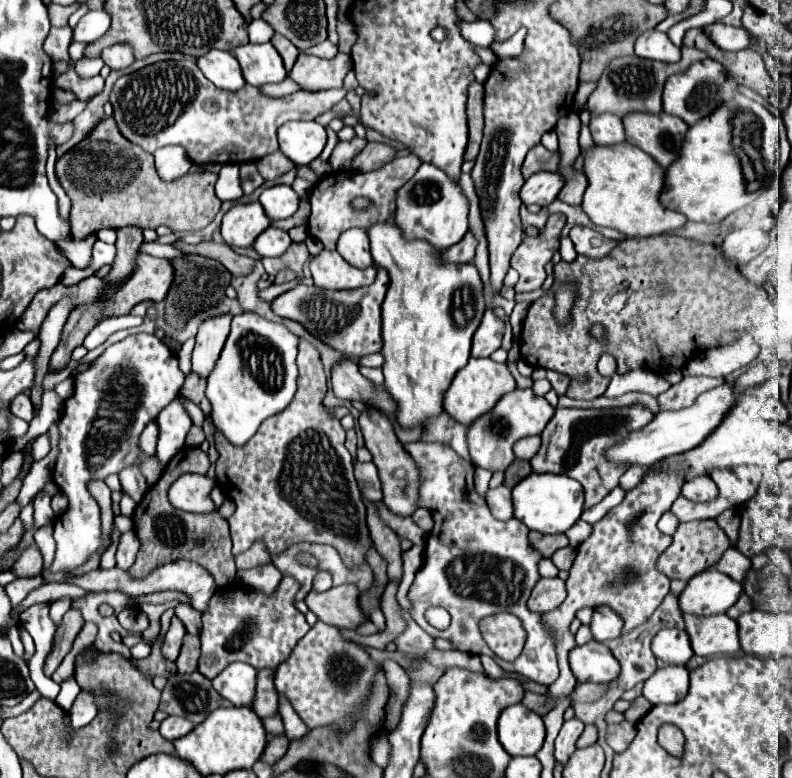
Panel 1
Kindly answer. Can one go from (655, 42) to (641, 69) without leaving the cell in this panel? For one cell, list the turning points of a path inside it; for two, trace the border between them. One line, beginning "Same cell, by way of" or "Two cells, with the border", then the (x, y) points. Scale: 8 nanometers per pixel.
Two cells, with the border (634, 55), (639, 56), (639, 58), (646, 58), (649, 60), (656, 60), (666, 63), (677, 63), (682, 56), (680, 45)

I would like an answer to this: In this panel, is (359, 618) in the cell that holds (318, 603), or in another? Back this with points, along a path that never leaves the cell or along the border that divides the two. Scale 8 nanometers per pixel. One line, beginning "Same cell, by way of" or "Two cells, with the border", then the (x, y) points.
Same cell, by way of (338, 604)

